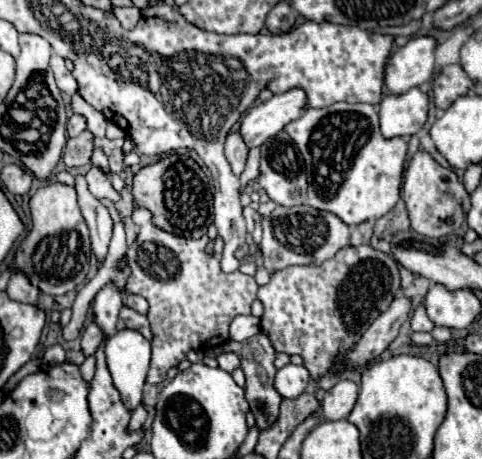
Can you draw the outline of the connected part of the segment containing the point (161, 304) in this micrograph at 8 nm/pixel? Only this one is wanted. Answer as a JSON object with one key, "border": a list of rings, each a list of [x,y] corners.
{"border":[[[145,208],[133,210],[133,222],[141,226],[135,246],[127,250],[131,278],[129,294],[139,294],[149,302],[149,322],[153,330],[153,354],[147,374],[149,384],[161,384],[167,370],[177,366],[189,350],[217,348],[229,340],[229,324],[239,314],[251,314],[251,302],[257,298],[257,282],[253,276],[231,272],[225,274],[219,260],[207,252],[209,238],[189,240],[171,236],[151,224],[151,212]]]}

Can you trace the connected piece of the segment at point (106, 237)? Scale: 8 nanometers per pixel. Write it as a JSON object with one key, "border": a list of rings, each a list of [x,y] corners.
{"border":[[[79,174],[75,178],[75,190],[79,196],[79,208],[81,214],[91,230],[91,248],[93,254],[99,262],[105,260],[107,256],[107,248],[109,248],[109,240],[111,240],[111,230],[113,230],[113,220],[107,212],[107,208],[101,204],[101,200],[97,200],[95,196],[91,196],[85,176]]]}

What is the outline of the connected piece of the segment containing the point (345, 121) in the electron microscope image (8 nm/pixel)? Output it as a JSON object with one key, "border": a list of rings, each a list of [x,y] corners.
{"border":[[[339,102],[331,108],[309,108],[285,130],[305,158],[309,206],[333,212],[347,226],[357,226],[389,214],[399,202],[407,144],[403,138],[385,140],[381,136],[375,106]]]}

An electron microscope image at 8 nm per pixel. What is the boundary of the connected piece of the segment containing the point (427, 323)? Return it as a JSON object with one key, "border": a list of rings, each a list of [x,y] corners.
{"border":[[[423,302],[415,308],[415,312],[413,312],[413,316],[411,316],[411,328],[413,328],[415,332],[431,332],[431,330],[433,330],[433,322],[427,318]]]}

